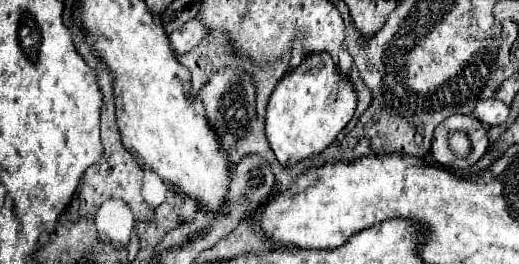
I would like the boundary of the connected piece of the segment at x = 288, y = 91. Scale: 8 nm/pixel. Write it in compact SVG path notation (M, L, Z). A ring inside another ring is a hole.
M326 52L306 56L298 68L286 72L276 84L266 112L266 136L280 164L292 166L304 158L320 154L354 116L358 98L348 76L340 72Z

